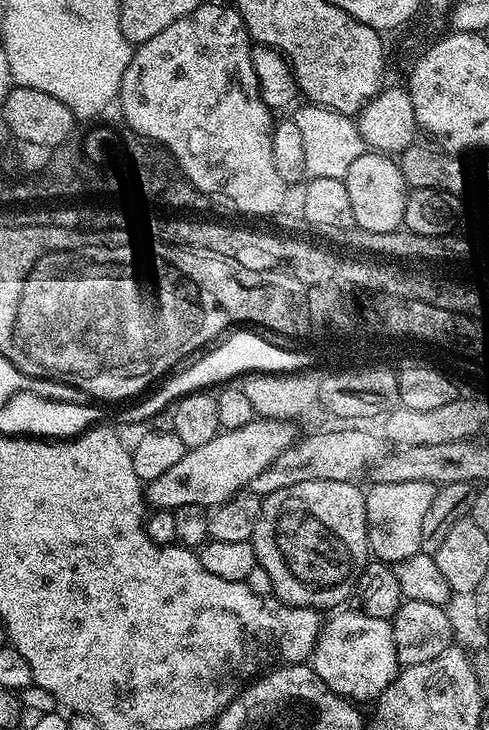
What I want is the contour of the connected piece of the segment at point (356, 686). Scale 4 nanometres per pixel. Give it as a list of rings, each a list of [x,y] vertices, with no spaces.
[[[363,610],[337,611],[323,621],[316,645],[310,657],[310,666],[326,682],[330,690],[353,702],[375,701],[377,696],[394,682],[402,665],[394,650],[392,625],[382,618],[370,618]]]

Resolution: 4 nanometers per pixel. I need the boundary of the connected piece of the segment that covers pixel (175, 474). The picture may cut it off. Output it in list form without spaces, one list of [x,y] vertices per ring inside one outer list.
[[[255,418],[237,429],[221,430],[217,436],[210,438],[210,442],[206,442],[206,446],[187,449],[182,462],[170,466],[162,478],[147,481],[147,503],[156,510],[173,510],[186,503],[208,510],[224,504],[245,491],[252,478],[266,470],[294,443],[292,427],[291,423],[283,420]]]

